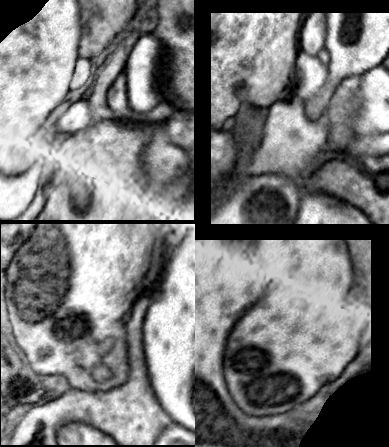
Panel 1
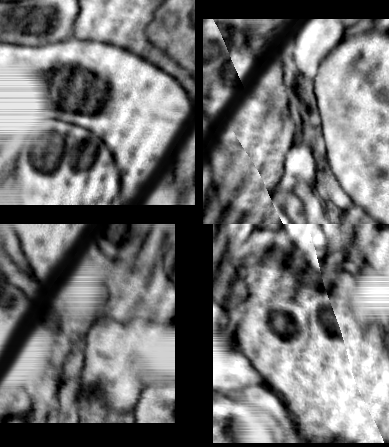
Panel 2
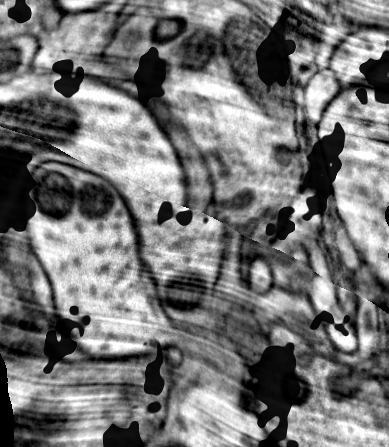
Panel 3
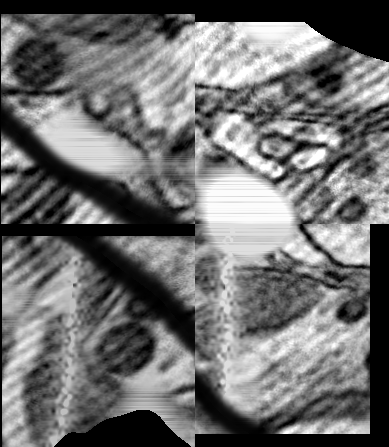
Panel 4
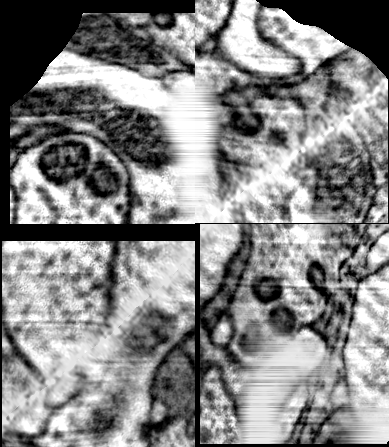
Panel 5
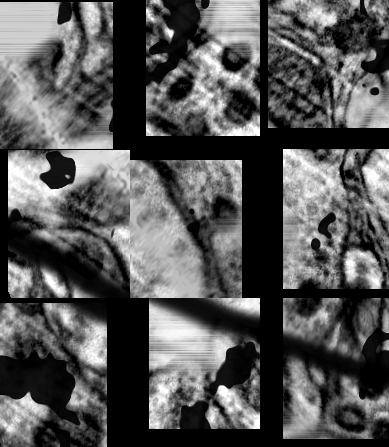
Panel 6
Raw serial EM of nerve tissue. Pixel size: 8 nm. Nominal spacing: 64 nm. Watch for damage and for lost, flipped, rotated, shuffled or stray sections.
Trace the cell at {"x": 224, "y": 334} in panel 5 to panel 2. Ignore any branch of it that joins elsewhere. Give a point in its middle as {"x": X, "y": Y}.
{"x": 240, "y": 226}

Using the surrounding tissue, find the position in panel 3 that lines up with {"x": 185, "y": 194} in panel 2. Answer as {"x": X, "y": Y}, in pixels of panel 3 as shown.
{"x": 228, "y": 258}

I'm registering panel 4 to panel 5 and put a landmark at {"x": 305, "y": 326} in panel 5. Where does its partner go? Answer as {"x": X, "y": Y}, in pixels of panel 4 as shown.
{"x": 215, "y": 142}

